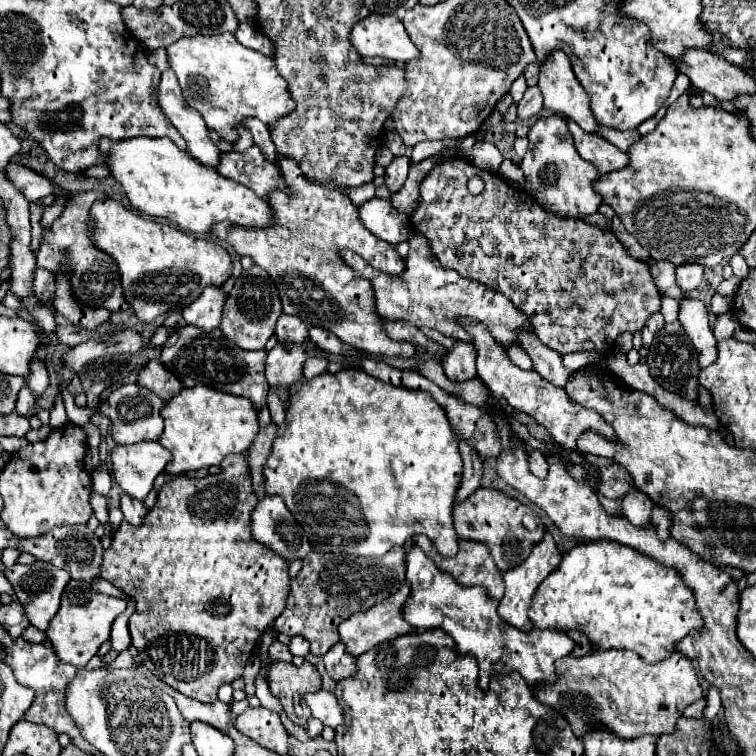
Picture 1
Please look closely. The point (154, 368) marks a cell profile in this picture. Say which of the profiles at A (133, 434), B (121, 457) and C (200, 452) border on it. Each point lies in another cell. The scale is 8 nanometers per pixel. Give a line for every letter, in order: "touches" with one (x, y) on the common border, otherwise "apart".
A: touches (151, 392)
B: apart
C: touches (174, 396)

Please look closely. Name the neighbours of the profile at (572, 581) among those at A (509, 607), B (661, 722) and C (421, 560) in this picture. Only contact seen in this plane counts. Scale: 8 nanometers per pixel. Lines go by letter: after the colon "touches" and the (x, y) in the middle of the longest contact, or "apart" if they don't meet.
A: touches (536, 591)
B: touches (637, 654)
C: touches (552, 628)

